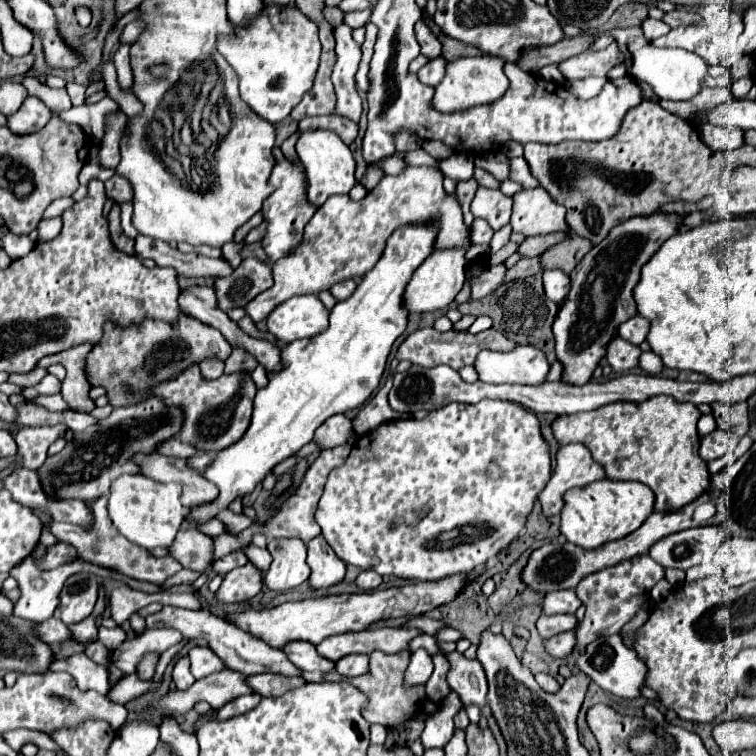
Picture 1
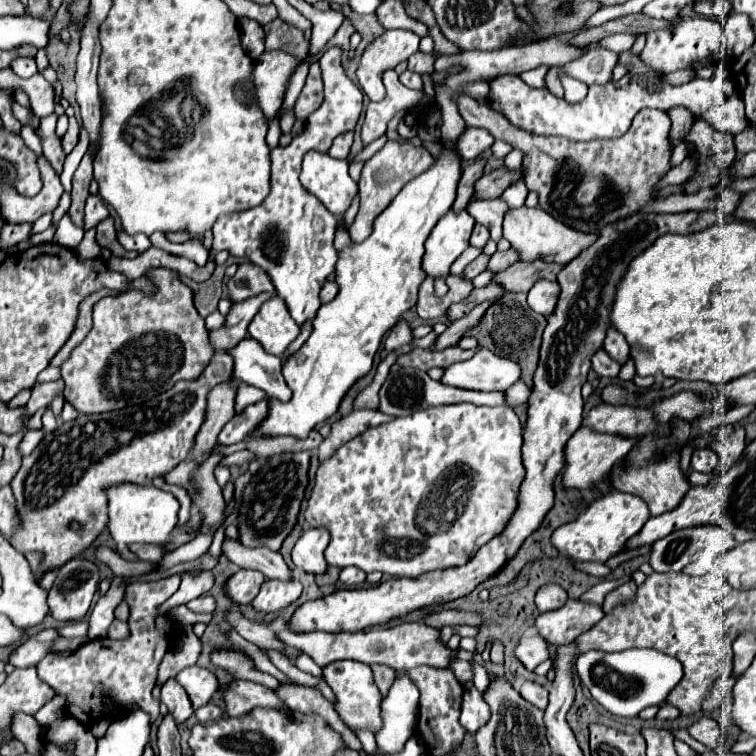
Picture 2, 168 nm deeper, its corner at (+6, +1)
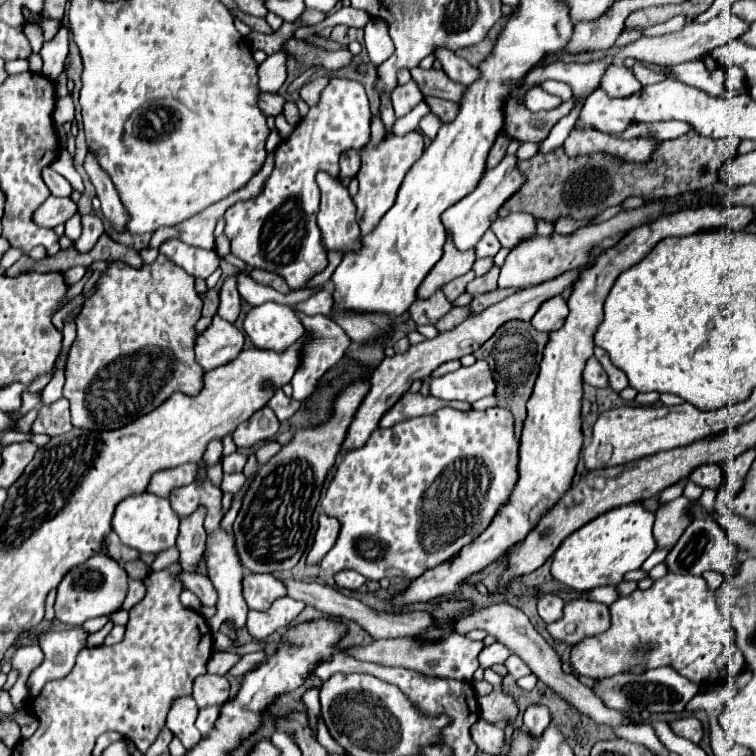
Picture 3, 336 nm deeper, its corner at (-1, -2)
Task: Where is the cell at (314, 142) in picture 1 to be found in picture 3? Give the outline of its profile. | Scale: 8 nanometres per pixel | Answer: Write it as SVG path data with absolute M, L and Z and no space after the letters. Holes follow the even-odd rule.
M319 173L317 183L321 189L317 225L323 235L325 251L359 251L361 230L355 221L355 205L349 191L339 183L339 179L327 173Z

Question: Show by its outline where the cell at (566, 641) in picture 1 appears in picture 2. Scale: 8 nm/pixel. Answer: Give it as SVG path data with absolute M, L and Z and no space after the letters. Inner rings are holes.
M534 634L534 636L524 636L516 648L516 658L528 668L534 670L540 662L550 658L550 650L548 650L548 642Z

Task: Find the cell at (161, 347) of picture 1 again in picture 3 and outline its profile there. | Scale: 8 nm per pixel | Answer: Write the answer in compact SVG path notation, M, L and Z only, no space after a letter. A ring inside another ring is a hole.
M159 253L155 263L133 269L121 261L111 261L99 277L93 295L83 303L77 319L77 337L65 365L63 397L71 403L73 427L119 429L159 407L173 393L197 395L203 389L203 369L195 363L195 323L201 317L203 301L195 293L195 277Z

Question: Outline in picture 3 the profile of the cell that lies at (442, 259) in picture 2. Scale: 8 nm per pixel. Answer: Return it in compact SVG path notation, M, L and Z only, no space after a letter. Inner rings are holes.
M505 155L497 167L493 167L491 171L485 171L485 175L479 181L477 189L473 193L469 193L467 197L463 197L459 203L455 203L453 207L449 207L443 213L443 223L451 231L453 243L461 251L473 249L477 245L477 241L483 237L483 233L497 219L499 207L503 207L503 203L507 199L511 199L511 195L515 195L515 191L519 191L519 187L523 183L525 183L525 179L523 179L523 173L517 167L517 157L515 155Z

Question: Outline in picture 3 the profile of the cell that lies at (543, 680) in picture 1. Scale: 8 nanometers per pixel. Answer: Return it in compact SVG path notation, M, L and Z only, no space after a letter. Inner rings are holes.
M531 705L531 707L525 711L525 715L523 715L523 725L525 725L527 733L529 733L531 737L535 737L535 739L547 729L549 723L551 723L551 719L549 719L549 709L543 707L543 705Z

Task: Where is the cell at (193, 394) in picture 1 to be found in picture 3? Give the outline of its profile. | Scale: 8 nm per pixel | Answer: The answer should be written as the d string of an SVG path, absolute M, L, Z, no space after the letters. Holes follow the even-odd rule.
M263 407L257 413L253 413L247 421L237 425L237 429L233 431L233 441L239 449L249 449L257 443L275 437L277 431L279 431L279 419L269 407Z

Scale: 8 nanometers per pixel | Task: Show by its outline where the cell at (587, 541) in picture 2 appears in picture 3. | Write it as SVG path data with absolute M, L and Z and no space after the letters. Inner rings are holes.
M639 503L623 505L599 515L559 545L551 563L551 577L575 591L619 585L625 573L639 569L657 549L657 541L653 537L653 519L655 515L643 509Z

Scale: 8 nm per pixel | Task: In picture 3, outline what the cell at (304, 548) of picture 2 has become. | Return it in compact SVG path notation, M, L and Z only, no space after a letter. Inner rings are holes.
M321 515L319 517L319 529L317 529L317 535L315 535L315 543L313 543L313 549L309 551L309 557L307 557L307 563L313 563L317 565L325 553L335 545L337 541L337 533L339 533L339 521L335 517L329 517L329 515Z

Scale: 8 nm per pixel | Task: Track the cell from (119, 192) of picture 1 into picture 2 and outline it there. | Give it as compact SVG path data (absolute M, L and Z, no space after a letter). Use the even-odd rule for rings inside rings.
M90 194L86 200L86 208L84 208L84 230L96 226L100 220L104 220L108 216L108 206L104 204L104 200L98 194Z

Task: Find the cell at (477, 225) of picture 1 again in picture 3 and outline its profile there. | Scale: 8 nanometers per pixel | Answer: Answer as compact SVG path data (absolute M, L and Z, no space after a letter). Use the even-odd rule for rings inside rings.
M487 231L487 233L481 237L481 241L477 243L477 247L475 247L477 259L483 259L483 257L495 257L495 255L499 253L499 249L501 249L499 239L495 237L493 231Z

